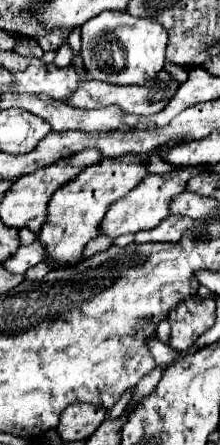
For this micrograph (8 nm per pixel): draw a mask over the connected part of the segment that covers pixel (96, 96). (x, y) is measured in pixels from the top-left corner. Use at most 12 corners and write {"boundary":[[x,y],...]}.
{"boundary":[[161,71],[149,85],[87,81],[65,103],[77,109],[117,105],[155,115],[179,83]]}

